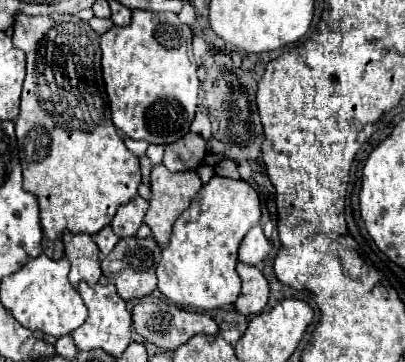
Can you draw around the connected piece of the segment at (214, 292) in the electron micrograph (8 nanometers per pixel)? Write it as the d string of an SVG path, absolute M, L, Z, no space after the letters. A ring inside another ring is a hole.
M214 175L198 191L198 195L192 199L190 207L176 219L174 229L172 229L172 237L170 237L168 245L162 249L162 259L156 267L158 289L162 291L162 295L180 307L188 305L188 307L202 309L202 311L232 305L236 301L238 289L240 289L238 273L234 269L238 263L238 245L240 245L242 237L248 233L248 229L258 225L260 215L262 215L260 197L252 189L252 185L248 185L242 179L228 179L228 177Z

